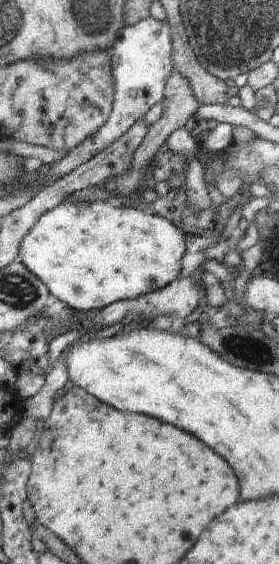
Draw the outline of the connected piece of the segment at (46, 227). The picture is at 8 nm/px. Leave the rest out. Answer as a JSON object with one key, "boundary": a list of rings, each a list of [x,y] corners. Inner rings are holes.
{"boundary":[[[65,200],[60,204],[57,204],[52,210],[47,210],[39,216],[39,220],[33,224],[33,228],[25,234],[25,238],[21,240],[19,244],[19,250],[17,250],[18,261],[23,264],[31,274],[37,276],[42,283],[48,288],[51,294],[52,300],[59,299],[66,305],[69,305],[72,309],[77,311],[87,310],[99,310],[113,304],[117,301],[136,299],[141,294],[152,293],[153,291],[161,290],[168,284],[171,284],[180,273],[181,269],[181,257],[186,253],[186,238],[184,233],[177,229],[171,221],[153,213],[152,211],[137,210],[136,206],[125,206],[115,204],[111,201],[93,200],[92,202],[70,202]]]}

